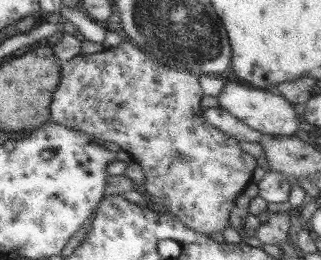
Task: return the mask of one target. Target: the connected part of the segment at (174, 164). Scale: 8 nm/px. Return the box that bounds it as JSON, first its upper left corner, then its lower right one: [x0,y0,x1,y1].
[50,40,257,237]

